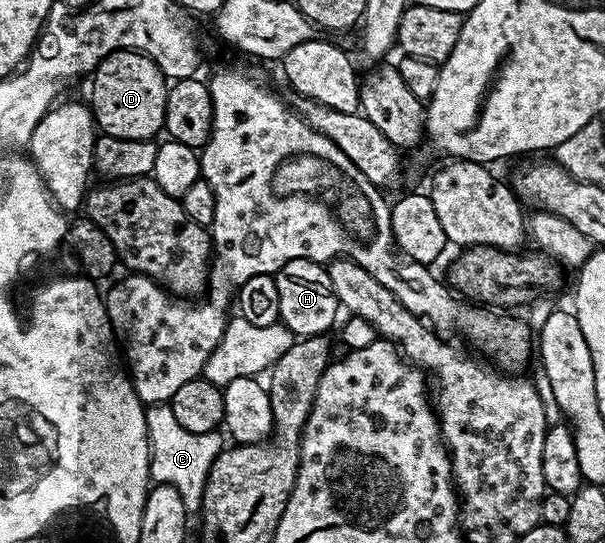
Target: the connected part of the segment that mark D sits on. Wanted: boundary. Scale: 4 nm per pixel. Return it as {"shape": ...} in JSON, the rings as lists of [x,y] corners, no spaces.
{"shape":[[[118,50],[114,54],[109,54],[94,71],[92,81],[94,81],[94,91],[91,92],[89,101],[92,103],[94,121],[101,133],[124,140],[157,139],[158,133],[160,135],[163,133],[166,125],[168,80],[148,55],[137,54],[135,50]]]}

